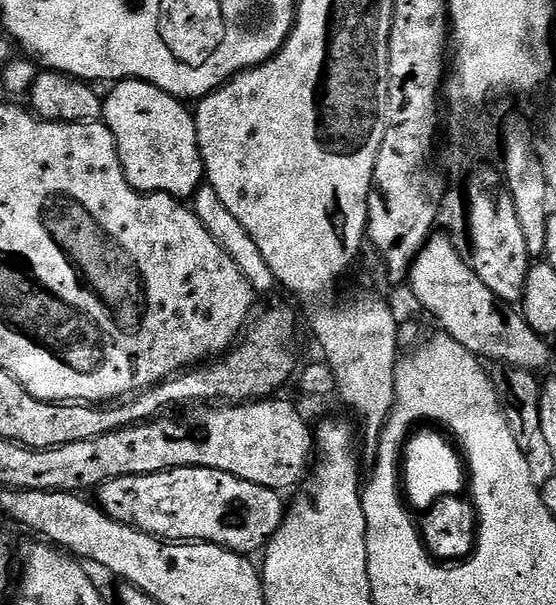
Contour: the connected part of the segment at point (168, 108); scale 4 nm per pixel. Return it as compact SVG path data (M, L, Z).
M117 81L103 98L103 122L114 135L120 162L130 184L139 193L165 193L177 199L188 199L195 194L205 180L204 164L200 158L196 118L193 110L188 109L179 97L172 97L166 91L145 81Z

